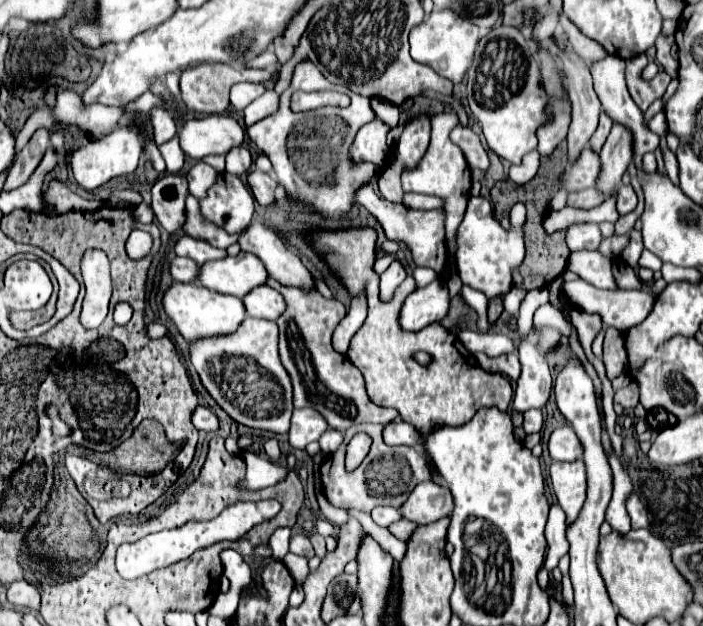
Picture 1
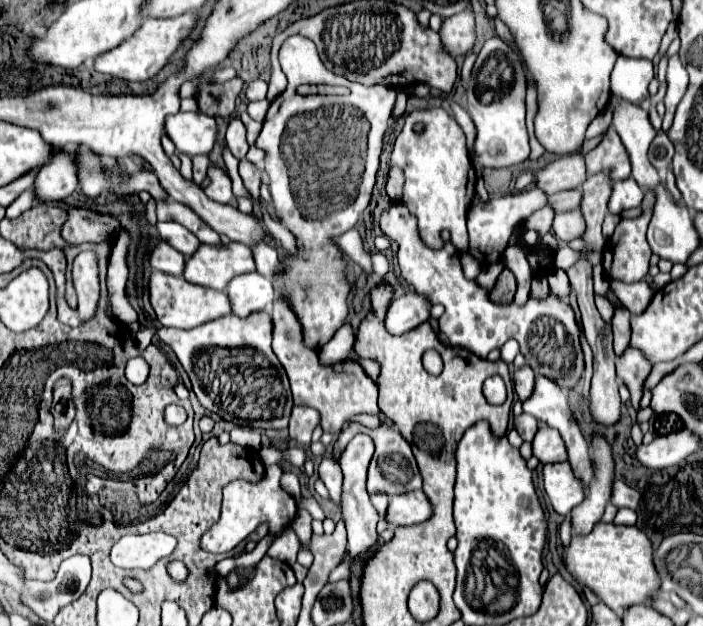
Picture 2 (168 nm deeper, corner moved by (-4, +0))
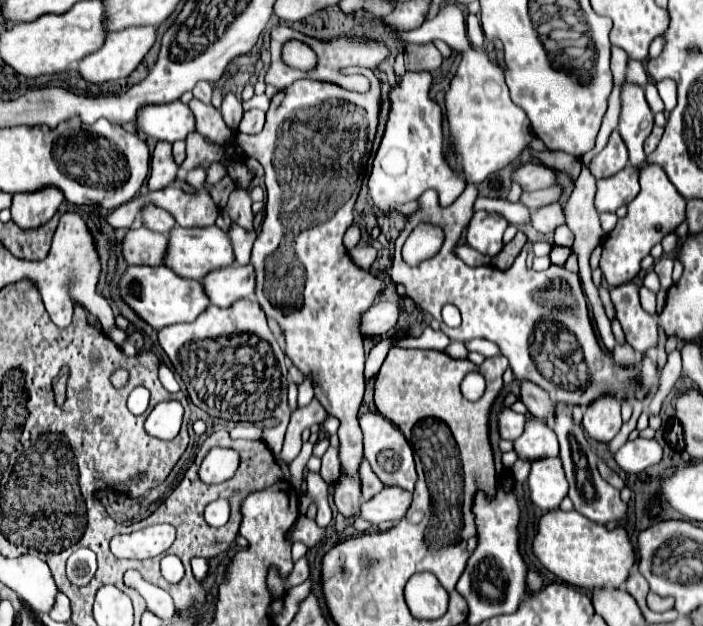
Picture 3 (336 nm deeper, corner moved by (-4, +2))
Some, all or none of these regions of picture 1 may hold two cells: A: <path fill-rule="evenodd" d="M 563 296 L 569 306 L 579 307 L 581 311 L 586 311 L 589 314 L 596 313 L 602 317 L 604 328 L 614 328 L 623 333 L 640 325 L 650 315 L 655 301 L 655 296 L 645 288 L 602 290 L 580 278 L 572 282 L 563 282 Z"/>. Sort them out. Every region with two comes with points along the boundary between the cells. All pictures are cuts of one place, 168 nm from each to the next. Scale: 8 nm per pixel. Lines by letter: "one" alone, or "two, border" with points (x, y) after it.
A: one

